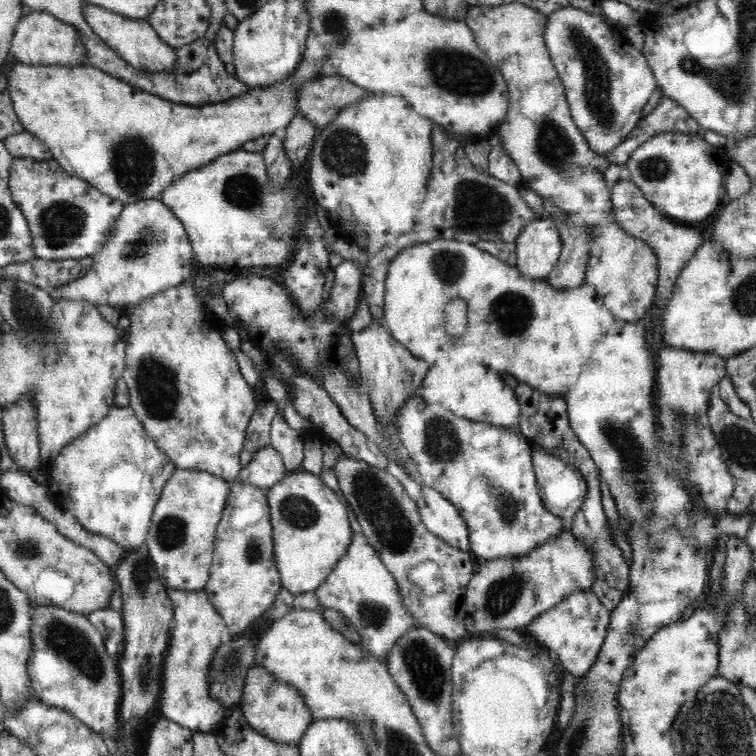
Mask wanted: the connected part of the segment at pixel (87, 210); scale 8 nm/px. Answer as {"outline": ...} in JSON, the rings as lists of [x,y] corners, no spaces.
{"outline":[[[13,158],[9,189],[28,221],[34,256],[48,261],[96,255],[113,235],[124,206],[91,183],[68,174],[55,159]]]}

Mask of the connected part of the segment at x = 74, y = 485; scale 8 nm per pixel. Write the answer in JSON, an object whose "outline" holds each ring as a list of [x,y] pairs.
{"outline":[[[115,406],[101,422],[62,449],[60,456],[56,458],[56,464],[47,474],[46,485],[54,503],[73,513],[86,530],[109,538],[126,550],[132,551],[144,546],[156,504],[174,470],[174,461],[148,437],[134,409],[130,406]]]}

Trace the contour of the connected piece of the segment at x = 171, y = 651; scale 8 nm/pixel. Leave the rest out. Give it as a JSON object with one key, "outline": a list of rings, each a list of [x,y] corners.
{"outline":[[[167,587],[168,596],[174,604],[176,628],[171,630],[171,640],[162,666],[162,690],[160,709],[165,718],[177,722],[193,733],[210,733],[223,720],[227,709],[219,700],[208,694],[208,671],[214,652],[227,630],[225,620],[210,603],[207,593],[188,592]]]}

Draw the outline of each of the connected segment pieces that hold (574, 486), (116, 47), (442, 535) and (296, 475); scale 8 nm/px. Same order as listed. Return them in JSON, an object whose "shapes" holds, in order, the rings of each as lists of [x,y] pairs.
{"shapes":[[[[531,444],[540,497],[545,508],[564,522],[572,522],[573,516],[582,508],[586,498],[583,476],[562,459],[551,456],[548,451]]],[[[85,4],[84,19],[92,30],[129,65],[150,73],[171,71],[176,64],[174,48],[168,46],[152,29],[148,19],[130,19],[101,6]]],[[[429,486],[422,487],[417,506],[423,523],[432,534],[454,548],[470,552],[466,521],[440,492]]],[[[302,470],[288,472],[267,492],[273,528],[273,556],[281,585],[293,595],[315,591],[352,542],[354,533],[346,506],[319,475]]]]}

